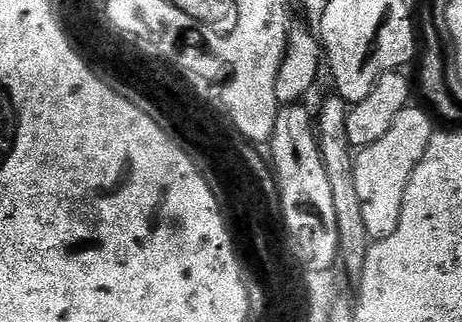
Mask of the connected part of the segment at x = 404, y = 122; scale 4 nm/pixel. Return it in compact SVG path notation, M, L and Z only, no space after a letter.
M424 106L421 107L404 107L399 117L391 121L391 129L387 129L387 133L383 133L383 137L379 137L375 145L367 145L356 152L353 161L355 193L359 195L363 225L367 227L370 240L391 237L391 233L395 233L403 211L403 193L407 191L411 173L415 173L435 134L435 126L429 120L430 112Z

